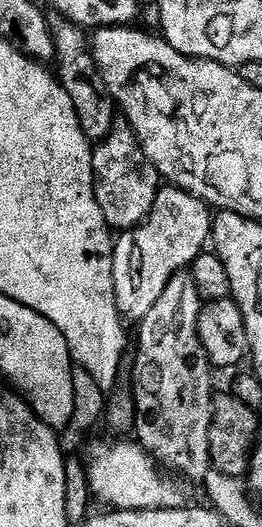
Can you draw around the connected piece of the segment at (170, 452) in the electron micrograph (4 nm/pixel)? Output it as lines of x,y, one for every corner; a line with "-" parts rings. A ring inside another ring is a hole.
190,271
178,272
169,282
169,286
165,286
161,298
157,298
153,310
149,310
149,314
145,314
145,318
138,321
139,349
135,352
135,388
133,387
134,439
168,473
176,477
184,476
185,479
195,482
202,482
212,468
209,430
213,422
217,395
215,384
211,381
213,369
197,332
199,311
203,309
203,305
197,294
197,282
193,282

